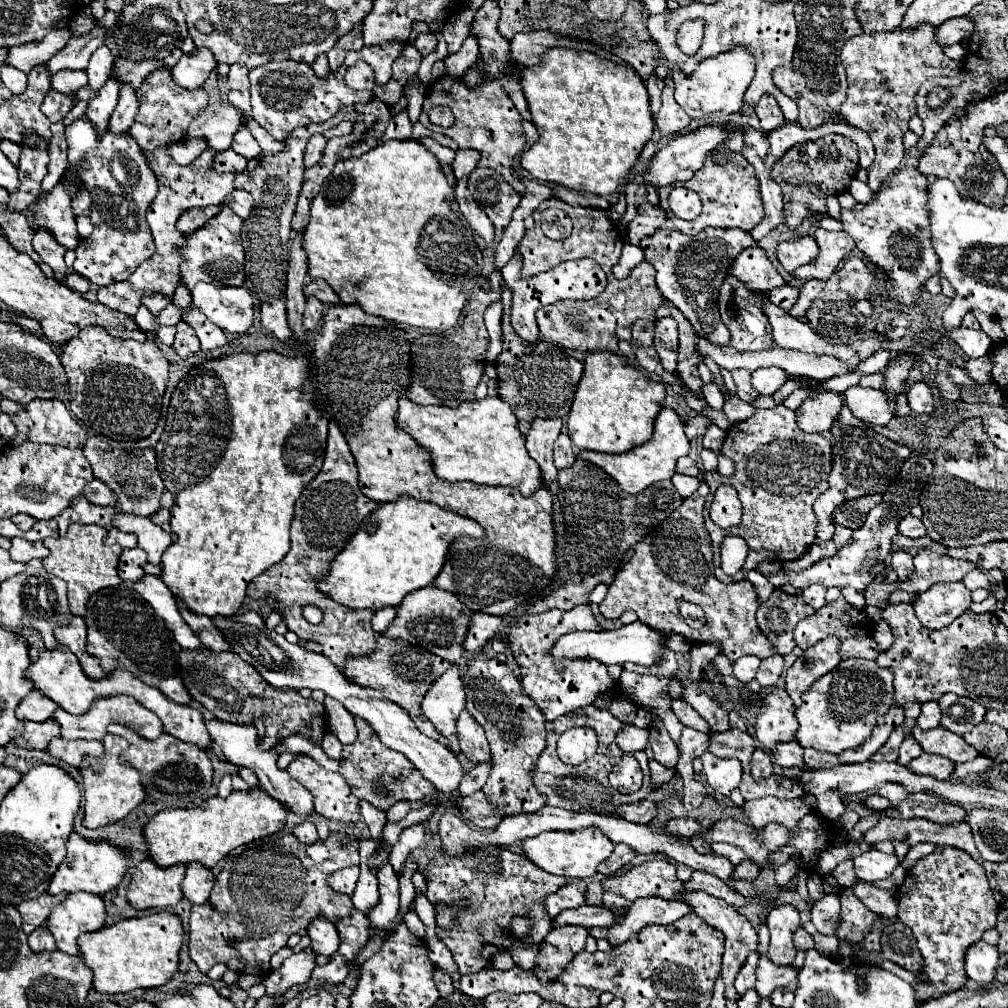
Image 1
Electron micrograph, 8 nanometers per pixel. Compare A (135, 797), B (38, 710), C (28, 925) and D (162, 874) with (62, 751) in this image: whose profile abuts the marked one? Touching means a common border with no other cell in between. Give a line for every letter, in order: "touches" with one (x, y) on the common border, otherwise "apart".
A: touches (94, 756)
B: apart
C: apart
D: apart

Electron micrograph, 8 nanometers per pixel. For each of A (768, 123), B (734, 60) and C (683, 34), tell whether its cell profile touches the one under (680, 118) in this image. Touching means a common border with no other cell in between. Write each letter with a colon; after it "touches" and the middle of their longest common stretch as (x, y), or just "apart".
A: apart
B: touches (675, 98)
C: apart

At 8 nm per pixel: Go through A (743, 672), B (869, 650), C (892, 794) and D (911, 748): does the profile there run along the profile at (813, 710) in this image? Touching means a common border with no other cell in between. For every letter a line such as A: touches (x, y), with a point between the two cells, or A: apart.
A: apart
B: touches (859, 657)
C: apart
D: apart

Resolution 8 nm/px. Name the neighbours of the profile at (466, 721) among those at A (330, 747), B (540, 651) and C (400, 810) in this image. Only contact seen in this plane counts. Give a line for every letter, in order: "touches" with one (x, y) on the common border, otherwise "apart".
A: apart
B: apart
C: apart

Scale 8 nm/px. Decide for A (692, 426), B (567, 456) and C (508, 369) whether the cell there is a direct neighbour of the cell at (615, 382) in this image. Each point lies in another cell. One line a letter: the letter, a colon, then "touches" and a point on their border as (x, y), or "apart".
A: apart
B: touches (571, 441)
C: touches (575, 389)

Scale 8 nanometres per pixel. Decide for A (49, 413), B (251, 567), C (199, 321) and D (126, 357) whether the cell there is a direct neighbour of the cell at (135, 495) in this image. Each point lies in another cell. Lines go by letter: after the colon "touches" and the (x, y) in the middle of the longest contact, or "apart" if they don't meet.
A: touches (85, 440)
B: touches (157, 468)
C: apart
D: touches (98, 434)

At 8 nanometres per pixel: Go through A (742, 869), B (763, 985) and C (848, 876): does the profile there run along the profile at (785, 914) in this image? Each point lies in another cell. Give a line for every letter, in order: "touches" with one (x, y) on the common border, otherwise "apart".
A: apart
B: touches (777, 963)
C: apart

